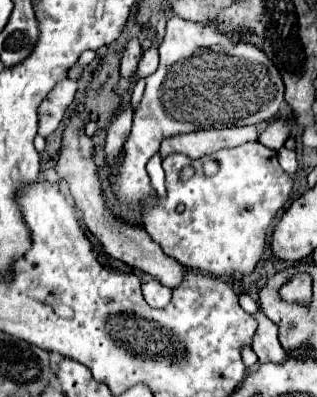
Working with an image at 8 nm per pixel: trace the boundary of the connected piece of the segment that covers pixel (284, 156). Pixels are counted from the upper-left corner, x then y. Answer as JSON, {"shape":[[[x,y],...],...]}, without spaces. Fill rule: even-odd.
{"shape":[[[281,148],[277,154],[279,154],[279,164],[281,164],[281,168],[283,168],[285,172],[289,172],[289,174],[295,176],[295,172],[297,172],[298,168],[296,151]]]}

